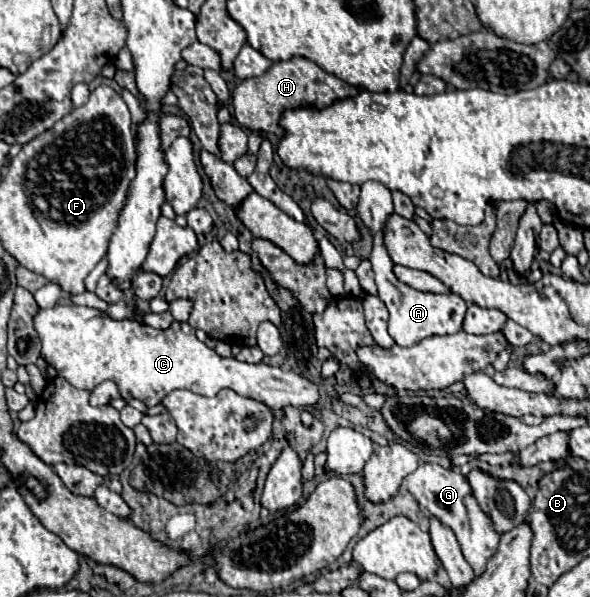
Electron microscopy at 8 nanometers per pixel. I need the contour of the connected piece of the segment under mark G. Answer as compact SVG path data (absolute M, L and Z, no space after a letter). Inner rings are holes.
M419 463L419 467L411 475L407 475L403 483L409 489L409 493L419 501L421 509L425 507L443 525L453 529L453 533L461 545L463 557L473 567L477 577L483 575L487 561L497 553L499 535L495 533L489 517L477 505L467 479L461 473L457 473L453 469L443 469L437 463Z

